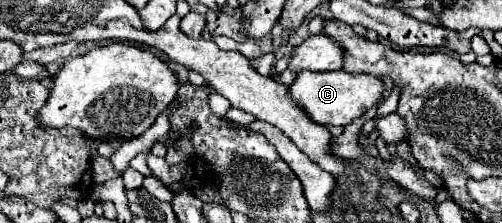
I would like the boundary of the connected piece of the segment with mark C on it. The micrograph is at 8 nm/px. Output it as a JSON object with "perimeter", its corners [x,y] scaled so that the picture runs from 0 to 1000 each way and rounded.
{"perimeter":[[[602,318],[590,336],[586,372],[574,390],[574,435],[586,453],[625,552],[633,561],[693,561],[717,525],[733,480],[749,471],[765,408],[761,363],[741,336],[701,336],[689,318]]]}

